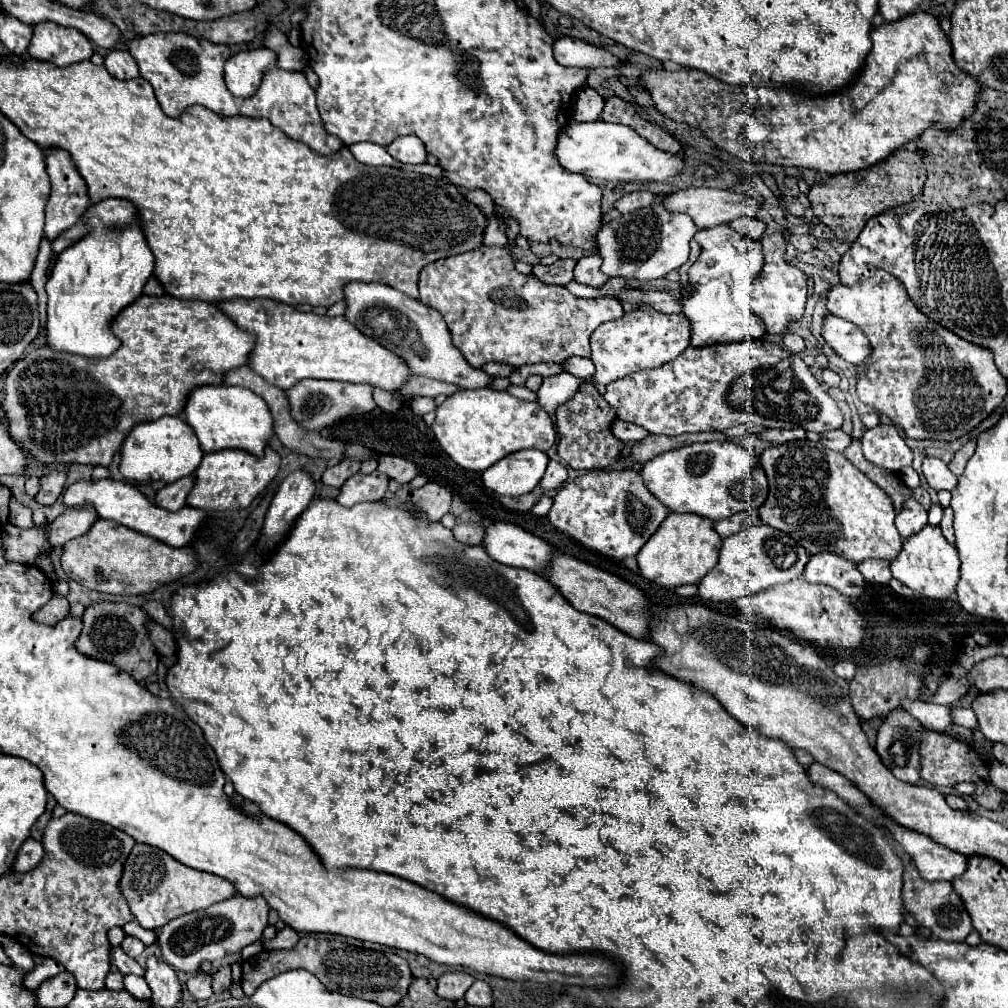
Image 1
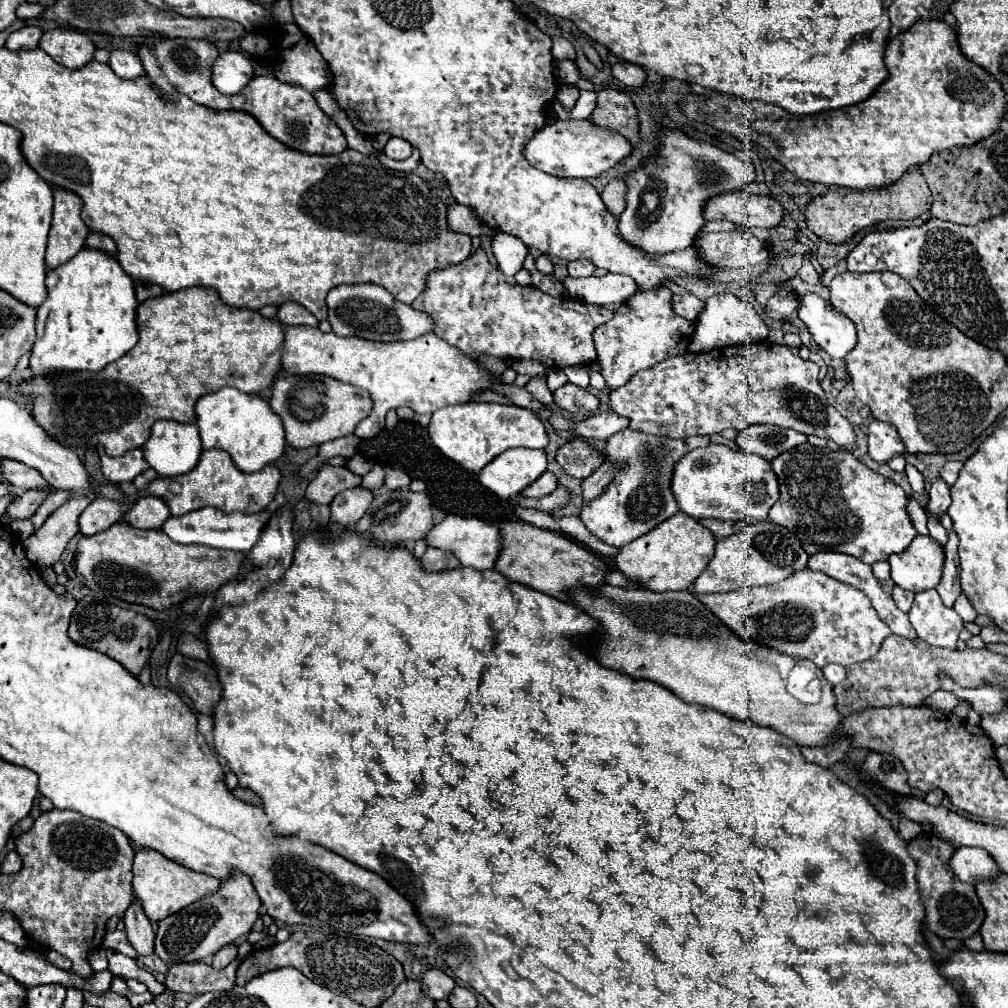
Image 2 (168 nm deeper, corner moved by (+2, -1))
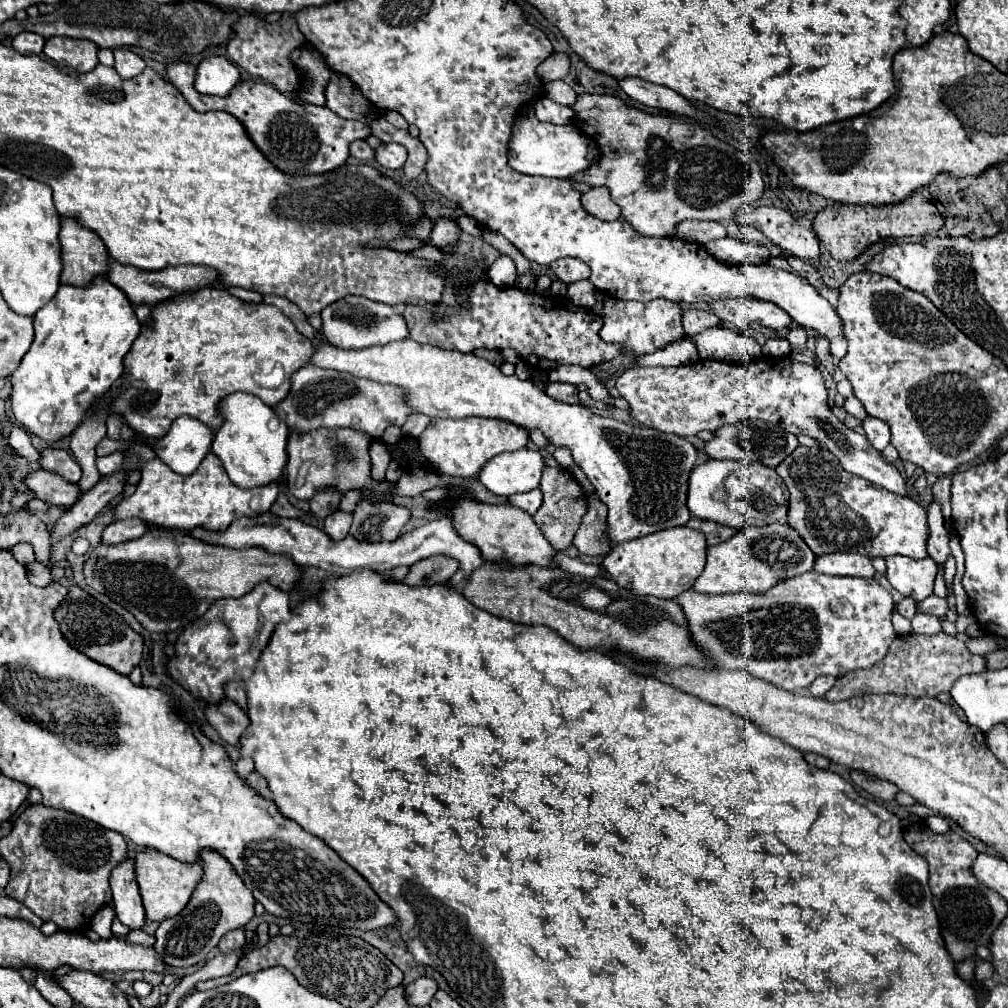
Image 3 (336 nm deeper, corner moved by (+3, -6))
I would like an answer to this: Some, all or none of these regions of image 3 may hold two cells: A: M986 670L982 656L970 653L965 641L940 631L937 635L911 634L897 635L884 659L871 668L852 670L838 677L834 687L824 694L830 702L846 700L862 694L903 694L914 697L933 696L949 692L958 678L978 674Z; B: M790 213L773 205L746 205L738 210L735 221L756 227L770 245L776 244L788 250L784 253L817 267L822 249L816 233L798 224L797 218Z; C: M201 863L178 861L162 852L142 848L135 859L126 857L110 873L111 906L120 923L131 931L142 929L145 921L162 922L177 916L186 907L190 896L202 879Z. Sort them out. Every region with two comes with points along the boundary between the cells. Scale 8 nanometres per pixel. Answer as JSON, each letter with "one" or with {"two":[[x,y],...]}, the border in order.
{"A":"one","B":"one","C":{"two":[[135,859],[135,879],[146,919]]}}

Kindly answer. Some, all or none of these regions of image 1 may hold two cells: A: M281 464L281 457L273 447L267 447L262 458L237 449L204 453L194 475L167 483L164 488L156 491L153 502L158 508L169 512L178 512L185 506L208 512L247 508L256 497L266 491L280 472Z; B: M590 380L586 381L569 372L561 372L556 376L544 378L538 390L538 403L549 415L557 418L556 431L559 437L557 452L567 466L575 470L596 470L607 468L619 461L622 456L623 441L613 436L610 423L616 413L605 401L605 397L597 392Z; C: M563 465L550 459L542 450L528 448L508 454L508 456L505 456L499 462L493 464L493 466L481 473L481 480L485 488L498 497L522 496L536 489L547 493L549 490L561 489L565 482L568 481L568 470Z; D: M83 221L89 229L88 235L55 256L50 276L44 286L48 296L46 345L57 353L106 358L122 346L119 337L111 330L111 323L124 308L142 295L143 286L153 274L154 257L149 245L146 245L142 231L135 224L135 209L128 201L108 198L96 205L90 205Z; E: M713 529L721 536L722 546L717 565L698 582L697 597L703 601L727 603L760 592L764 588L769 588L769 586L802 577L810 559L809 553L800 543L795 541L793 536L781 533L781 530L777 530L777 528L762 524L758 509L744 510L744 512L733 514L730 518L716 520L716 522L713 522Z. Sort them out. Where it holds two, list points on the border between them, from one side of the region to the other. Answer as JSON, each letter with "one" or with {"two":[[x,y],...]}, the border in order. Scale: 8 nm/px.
{"A":{"two":[[194,475],[193,485],[186,495],[186,505]]},"B":{"two":[[586,381],[583,381],[577,387],[568,399],[554,411],[554,414]]},"C":{"two":[[550,459],[538,481],[538,488]]},"D":"one","E":{"two":[[760,523],[749,525],[741,531],[722,539]]}}

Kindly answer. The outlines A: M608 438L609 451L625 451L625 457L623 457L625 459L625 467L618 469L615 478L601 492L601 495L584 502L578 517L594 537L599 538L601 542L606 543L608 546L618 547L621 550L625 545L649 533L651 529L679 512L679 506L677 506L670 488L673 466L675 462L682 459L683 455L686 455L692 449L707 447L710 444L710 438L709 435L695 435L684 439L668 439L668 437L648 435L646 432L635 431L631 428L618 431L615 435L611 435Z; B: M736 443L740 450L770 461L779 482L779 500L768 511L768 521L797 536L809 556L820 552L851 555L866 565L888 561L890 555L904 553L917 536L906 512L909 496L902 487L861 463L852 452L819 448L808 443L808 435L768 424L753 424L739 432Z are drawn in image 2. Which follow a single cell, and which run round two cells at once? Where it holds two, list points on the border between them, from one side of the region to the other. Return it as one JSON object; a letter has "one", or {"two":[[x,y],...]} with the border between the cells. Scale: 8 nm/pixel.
{"A":"one","B":{"two":[[807,442],[777,454],[770,461]]}}

